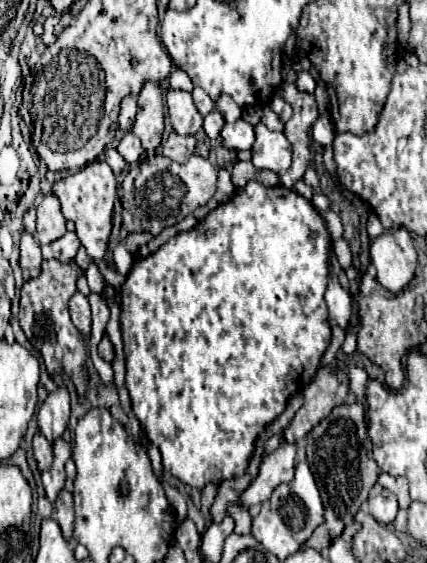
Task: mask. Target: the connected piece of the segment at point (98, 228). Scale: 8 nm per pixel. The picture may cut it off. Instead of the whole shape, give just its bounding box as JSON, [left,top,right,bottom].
[53,162,123,284]

